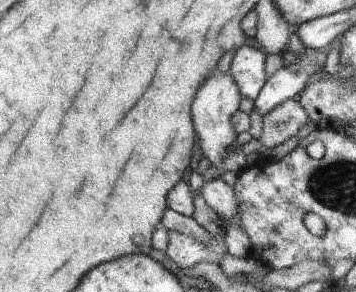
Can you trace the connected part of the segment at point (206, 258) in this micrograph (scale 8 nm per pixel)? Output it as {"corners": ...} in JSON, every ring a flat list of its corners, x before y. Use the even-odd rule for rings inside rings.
{"corners":[[168,231,166,254,183,270,199,262,211,262,217,266,225,251,223,237,211,235,210,242,204,244,178,231]]}

